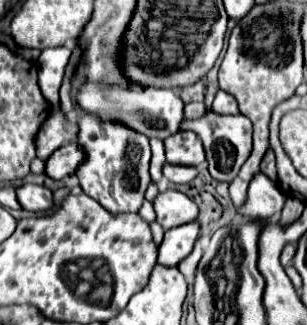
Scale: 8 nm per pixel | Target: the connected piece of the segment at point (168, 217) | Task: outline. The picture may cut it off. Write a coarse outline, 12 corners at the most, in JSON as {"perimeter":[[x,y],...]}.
{"perimeter":[[179,190],[153,200],[163,230],[197,220],[197,204]]}

